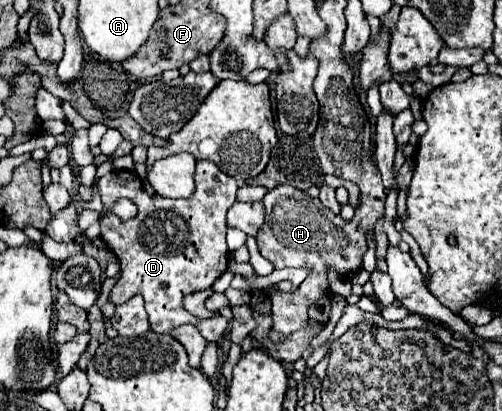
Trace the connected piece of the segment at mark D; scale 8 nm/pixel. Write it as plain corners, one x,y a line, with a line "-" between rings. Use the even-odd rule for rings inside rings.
198,160
196,190
190,198
180,200
148,196
136,172
118,170
118,198
130,198
138,206
138,216
122,222
112,212
106,212
100,220
100,236
120,262
120,278
110,292
110,302
122,304
130,296
142,294
154,332
164,334
182,324
192,324
206,340
218,342
228,320
224,316
196,318
184,308
184,298
210,288
228,270
230,250
226,246
224,216
236,202
236,190
236,180
210,160

